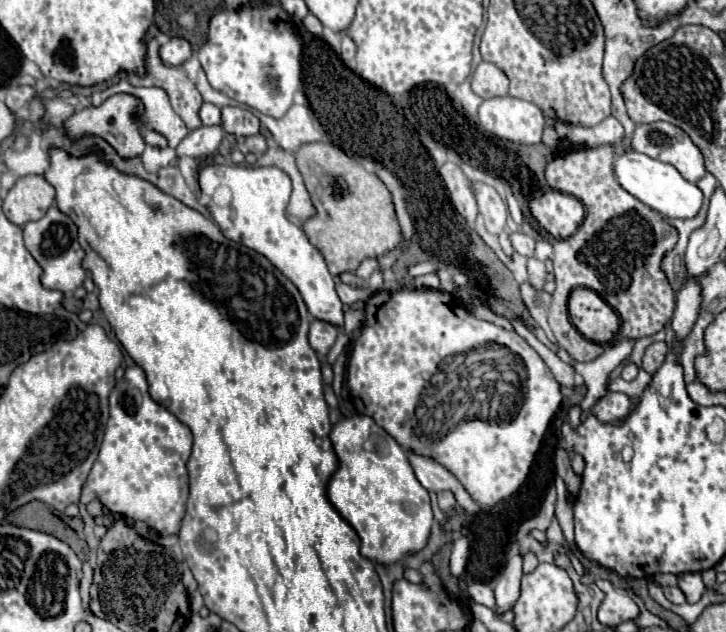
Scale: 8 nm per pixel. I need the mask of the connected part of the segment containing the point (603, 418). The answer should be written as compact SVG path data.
M608 392L592 408L592 412L596 414L596 418L600 422L618 422L618 420L626 418L630 414L630 410L632 410L632 400L620 392Z

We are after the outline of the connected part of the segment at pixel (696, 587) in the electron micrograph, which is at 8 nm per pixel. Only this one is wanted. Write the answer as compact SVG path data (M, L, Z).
M680 574L678 588L686 594L688 602L698 602L700 596L706 592L706 586L704 586L700 574Z

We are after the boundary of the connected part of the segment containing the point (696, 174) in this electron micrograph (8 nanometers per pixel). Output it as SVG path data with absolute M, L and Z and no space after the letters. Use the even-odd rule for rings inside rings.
M668 122L640 124L632 136L632 148L660 162L672 164L688 182L698 182L704 174L704 158L690 136Z

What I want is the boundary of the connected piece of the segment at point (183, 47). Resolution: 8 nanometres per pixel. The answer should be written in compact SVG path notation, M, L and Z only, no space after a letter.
M172 38L170 42L160 46L160 56L162 56L164 64L180 66L182 62L186 62L192 56L190 42L184 40L184 38Z

